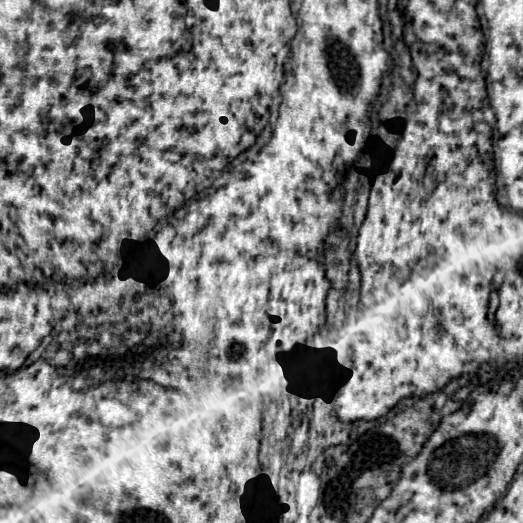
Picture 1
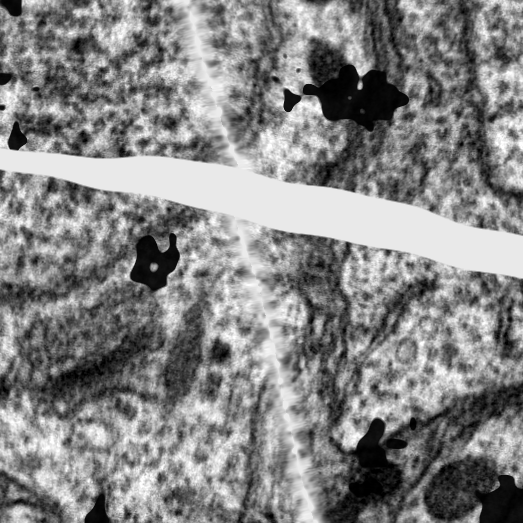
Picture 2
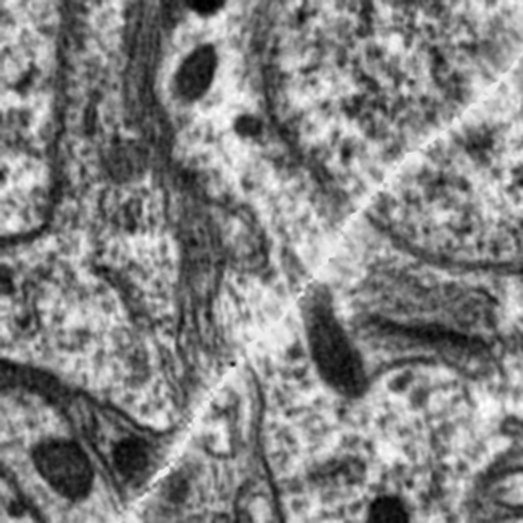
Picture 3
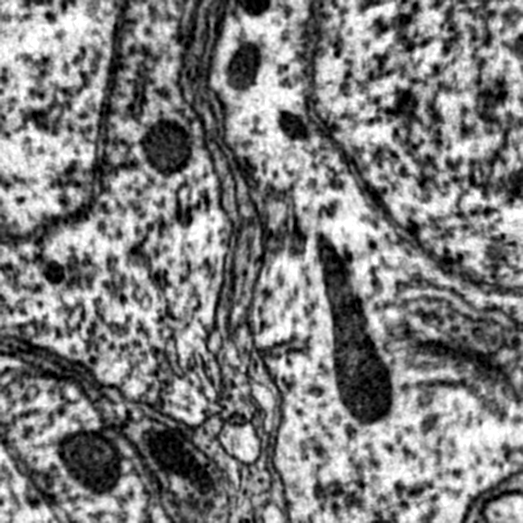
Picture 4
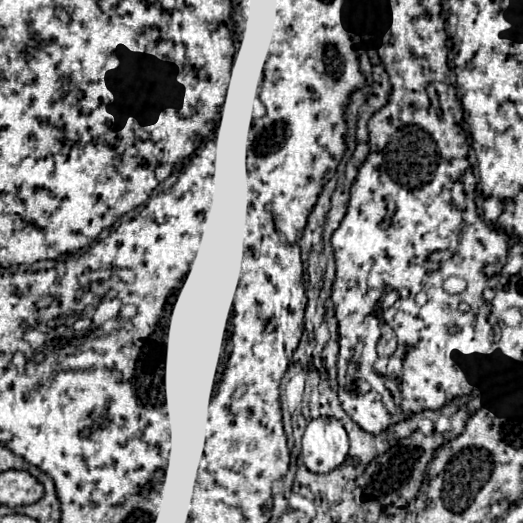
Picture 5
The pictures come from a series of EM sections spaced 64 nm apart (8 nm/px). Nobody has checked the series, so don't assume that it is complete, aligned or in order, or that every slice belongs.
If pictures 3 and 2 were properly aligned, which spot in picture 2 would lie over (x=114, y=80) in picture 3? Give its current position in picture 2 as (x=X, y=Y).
(x=408, y=61)

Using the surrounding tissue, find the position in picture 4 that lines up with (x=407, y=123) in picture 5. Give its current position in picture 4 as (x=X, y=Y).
(x=169, y=114)

